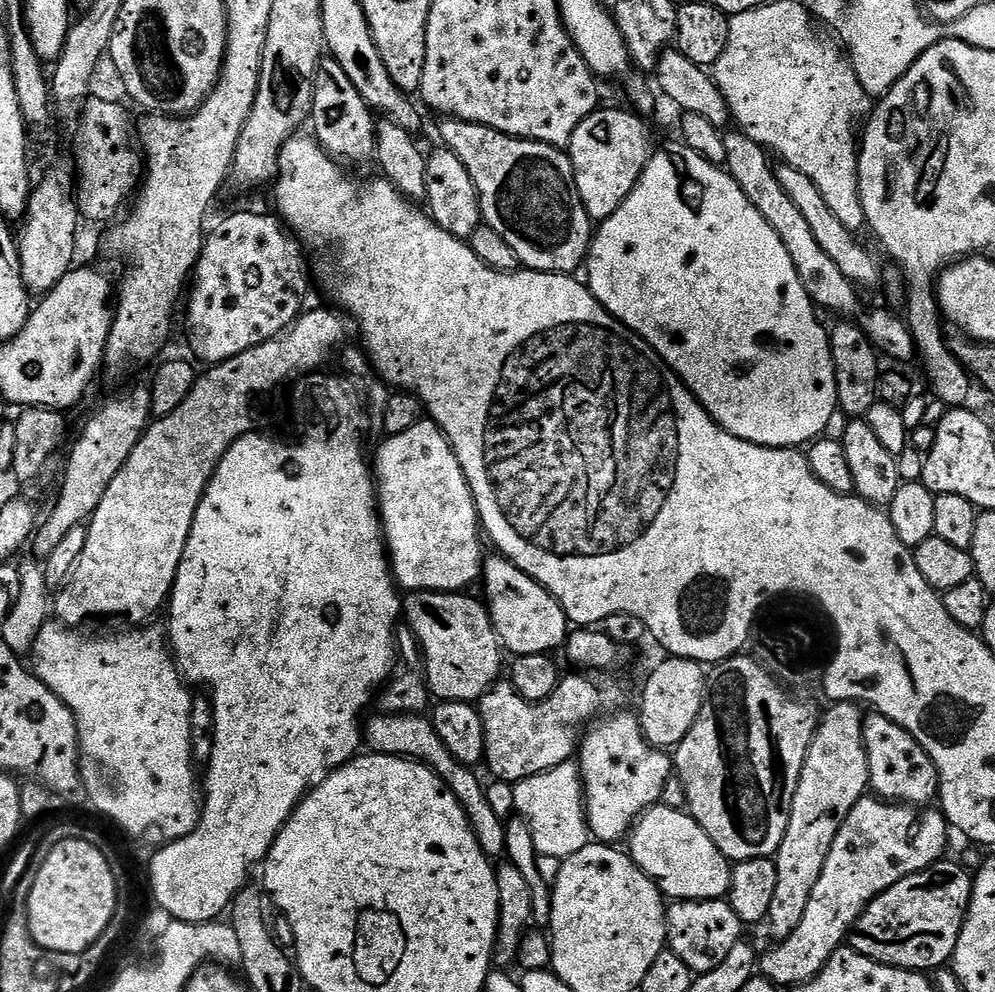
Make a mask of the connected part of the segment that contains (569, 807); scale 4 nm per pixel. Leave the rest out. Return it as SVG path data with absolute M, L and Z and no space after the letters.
M579 763L559 764L542 774L522 778L512 788L515 811L530 828L537 856L558 858L563 862L590 843Z

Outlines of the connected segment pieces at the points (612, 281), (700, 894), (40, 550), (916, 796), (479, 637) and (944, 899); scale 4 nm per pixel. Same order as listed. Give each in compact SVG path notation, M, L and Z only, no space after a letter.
M675 143L668 144L665 148L657 147L653 151L640 180L632 193L624 199L622 206L618 206L610 218L599 221L592 237L592 245L588 247L588 288L615 320L622 322L631 332L638 333L664 359L665 364L692 391L713 420L730 434L767 448L799 449L811 445L827 433L824 431L827 430L832 415L837 415L838 412L832 348L828 345L829 329L820 325L820 320L816 317L818 309L806 294L798 278L798 270L794 270L794 262L790 262L790 254L786 254L786 246L782 246L782 238L774 234L770 222L766 222L750 198L742 194L738 182L734 182L734 178L723 167L706 162L706 158L694 154L694 150L690 150L687 144Z
M661 802L647 808L632 825L630 833L632 861L653 880L669 901L725 899L732 877L732 864L722 854L722 850L718 850L718 846L714 846L710 834L706 834L706 830L702 830L702 826L698 826L698 822L691 814L684 810L679 812L676 808L667 808L666 804Z
M147 387L132 388L129 392L120 392L117 396L112 396L88 421L84 424L84 429L80 432L80 437L76 440L76 445L72 448L72 453L68 456L68 465L64 468L64 481L60 484L60 493L56 496L56 505L52 508L52 513L48 517L43 517L42 523L34 533L34 545L40 558L47 558L49 554L58 547L58 542L70 534L70 530L81 527L91 517L94 510L98 510L98 502L102 502L102 494L106 494L106 486L114 482L114 474L122 470L126 458L134 450L134 446L144 435L145 428L150 423L152 416L152 394Z
M869 711L864 718L862 738L868 759L868 782L879 799L913 806L928 806L937 799L940 775L930 754L898 722L878 711Z
M463 591L408 592L402 600L403 619L406 627L416 636L416 643L422 653L422 672L426 677L428 691L437 701L479 701L501 679L500 667L504 664L505 653L502 651L500 635L494 630L487 607L479 599L476 601L474 597L464 595L468 594Z
M948 859L937 860L926 870L902 878L897 884L874 897L856 920L856 927L850 936L850 946L866 958L877 960L879 964L889 964L891 968L909 968L912 972L925 974L943 969L951 961L958 946L960 931L968 913L968 903L972 901L974 879L973 873L963 863L956 861L955 864Z

